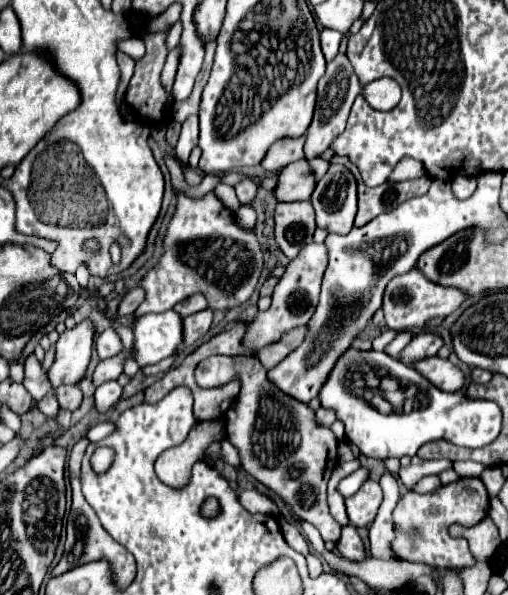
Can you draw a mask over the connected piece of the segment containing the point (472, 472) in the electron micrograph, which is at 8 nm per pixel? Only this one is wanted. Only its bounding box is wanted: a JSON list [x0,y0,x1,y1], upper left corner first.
[453,460,485,478]

